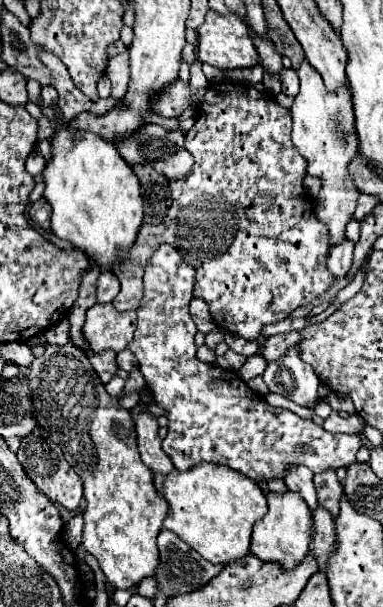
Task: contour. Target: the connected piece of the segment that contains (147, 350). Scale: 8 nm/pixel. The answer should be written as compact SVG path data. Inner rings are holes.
M161 245L155 255L149 259L145 271L145 293L137 307L137 329L133 341L127 349L135 355L143 379L153 393L153 399L159 407L167 411L169 433L163 439L163 451L171 457L175 469L187 471L199 463L217 463L227 465L255 483L267 483L271 479L283 479L285 471L297 465L309 467L315 475L323 471L337 471L339 467L349 467L355 461L355 453L361 447L357 435L327 433L315 423L303 423L289 409L273 407L263 397L253 393L235 371L221 369L219 365L209 365L197 359L197 345L193 341L197 325L189 315L189 301L193 297L195 285L195 267L183 261L181 253L171 245Z

